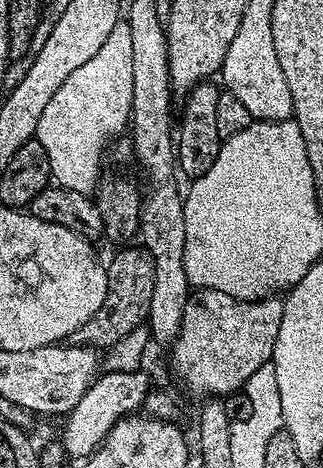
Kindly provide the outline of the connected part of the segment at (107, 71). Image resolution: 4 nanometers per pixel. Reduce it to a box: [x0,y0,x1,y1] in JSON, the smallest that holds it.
[35,23,133,194]

